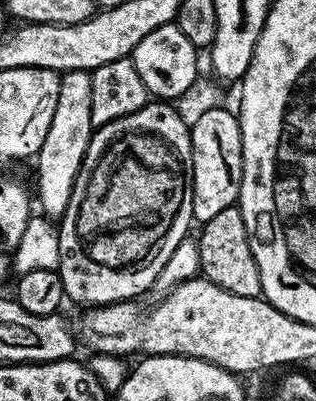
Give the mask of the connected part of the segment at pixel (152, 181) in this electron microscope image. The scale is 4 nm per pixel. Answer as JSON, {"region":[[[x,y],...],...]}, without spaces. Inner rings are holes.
{"region":[[[147,102],[134,112],[138,115],[138,122],[130,122],[120,130],[110,130],[114,126],[113,120],[103,128],[91,131],[82,165],[74,179],[74,186],[90,186],[90,192],[82,204],[80,222],[96,222],[96,218],[104,218],[104,214],[120,214],[120,194],[134,194],[134,190],[154,188],[154,268],[146,268],[136,274],[106,274],[108,270],[102,268],[92,270],[92,264],[84,258],[80,248],[72,248],[76,244],[58,244],[60,262],[56,270],[64,282],[67,301],[75,300],[81,306],[97,306],[121,300],[138,300],[141,292],[149,293],[153,289],[160,270],[164,270],[176,246],[187,237],[189,232],[186,231],[194,220],[192,142],[188,120],[174,107],[170,102]],[[122,156],[126,156],[126,162]],[[100,178],[108,178],[108,184],[98,184]]]}

